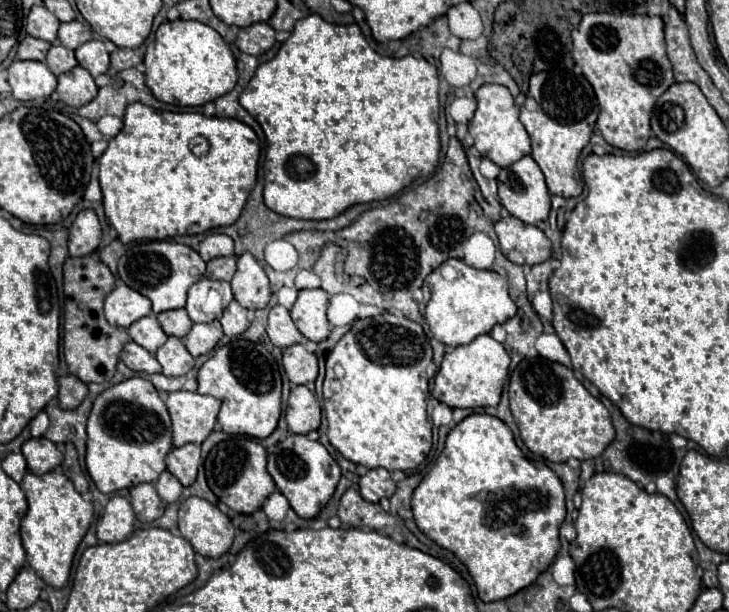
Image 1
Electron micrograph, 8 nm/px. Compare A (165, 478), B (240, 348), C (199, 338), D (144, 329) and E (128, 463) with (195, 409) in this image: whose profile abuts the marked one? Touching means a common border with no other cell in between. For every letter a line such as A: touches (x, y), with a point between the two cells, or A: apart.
A: apart
B: touches (219, 406)
C: apart
D: apart
E: touches (170, 420)

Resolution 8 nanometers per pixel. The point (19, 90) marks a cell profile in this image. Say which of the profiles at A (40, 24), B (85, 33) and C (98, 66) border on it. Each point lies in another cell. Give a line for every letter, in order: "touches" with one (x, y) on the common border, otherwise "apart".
A: apart
B: apart
C: apart

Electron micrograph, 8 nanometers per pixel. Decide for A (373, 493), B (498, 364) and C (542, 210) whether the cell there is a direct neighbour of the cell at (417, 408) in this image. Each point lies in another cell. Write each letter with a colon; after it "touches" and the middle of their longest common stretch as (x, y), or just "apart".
A: touches (380, 467)
B: touches (433, 395)
C: apart

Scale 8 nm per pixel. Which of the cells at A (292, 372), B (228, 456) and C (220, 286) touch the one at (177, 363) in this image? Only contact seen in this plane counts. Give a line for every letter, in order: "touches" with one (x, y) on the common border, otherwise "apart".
A: apart
B: apart
C: apart

